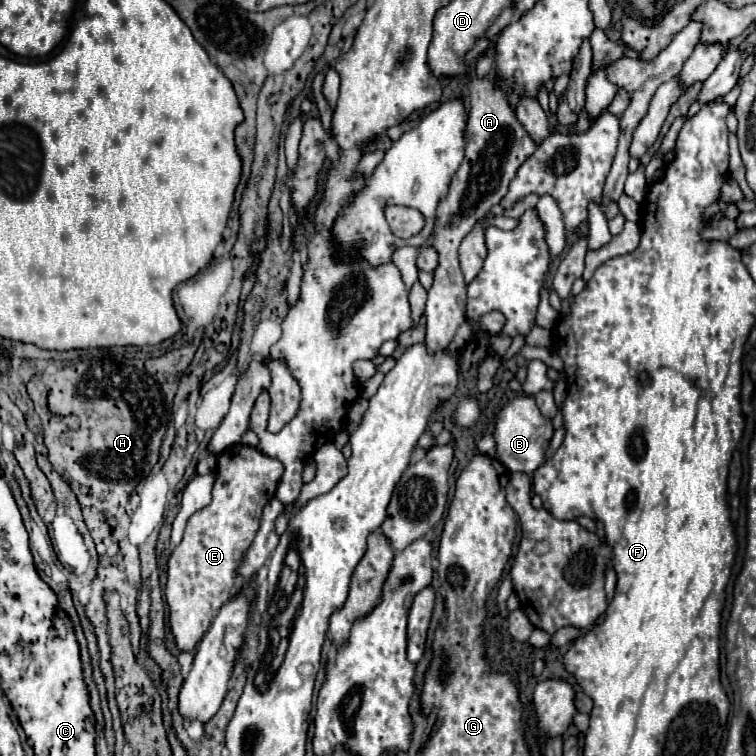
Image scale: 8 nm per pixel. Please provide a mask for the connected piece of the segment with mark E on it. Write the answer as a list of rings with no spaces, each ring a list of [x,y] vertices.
[[[236,444],[220,454],[212,502],[188,520],[184,538],[168,560],[164,596],[170,608],[170,628],[180,650],[192,650],[200,642],[220,606],[230,598],[236,570],[252,546],[262,508],[274,498],[282,474],[284,466],[254,446]]]

